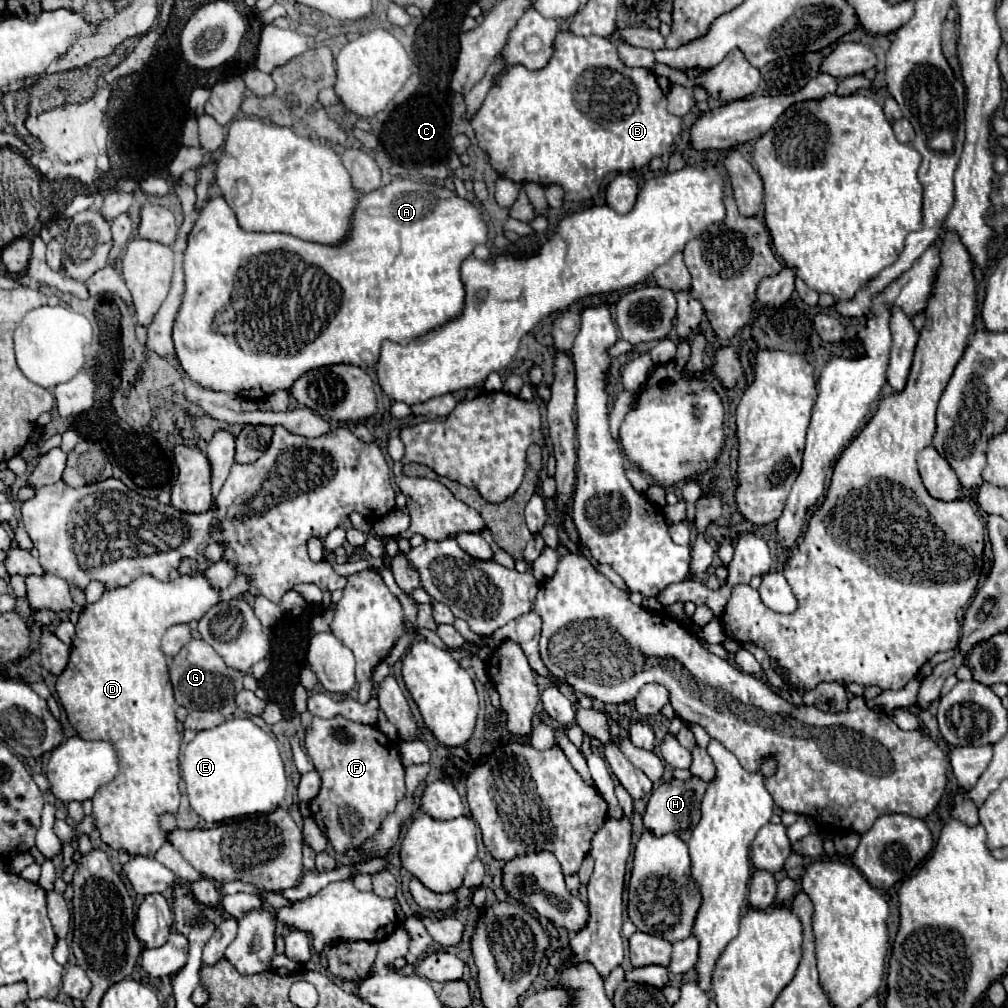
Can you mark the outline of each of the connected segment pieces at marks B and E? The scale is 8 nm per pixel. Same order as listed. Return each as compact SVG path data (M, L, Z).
M558 32L556 40L554 40L554 54L550 56L548 64L540 70L528 70L522 64L516 64L512 68L508 68L508 72L504 72L504 76L498 78L498 82L490 88L484 104L480 106L480 110L472 116L472 128L476 132L476 140L478 146L488 154L488 162L490 166L508 180L514 180L518 184L522 182L536 182L536 184L560 184L566 192L566 200L574 202L574 200L588 200L592 198L598 188L600 182L604 180L606 174L610 172L628 172L628 170L640 170L642 166L646 166L654 156L664 156L670 146L674 144L674 138L682 132L682 120L674 114L670 114L666 110L666 96L658 86L656 74L652 70L646 68L630 68L626 66L616 52L616 46L610 44L606 38L602 36L576 36L572 32Z
M234 718L198 732L180 752L180 770L194 812L208 824L230 818L274 812L286 794L286 772L270 734L250 718Z

